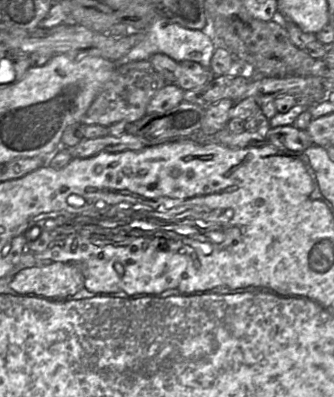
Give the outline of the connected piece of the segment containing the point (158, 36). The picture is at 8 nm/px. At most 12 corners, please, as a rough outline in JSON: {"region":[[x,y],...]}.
{"region":[[156,16],[125,64],[162,53],[211,69],[217,43],[208,30]]}

